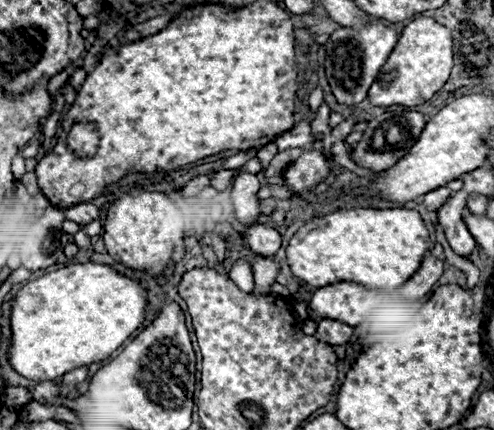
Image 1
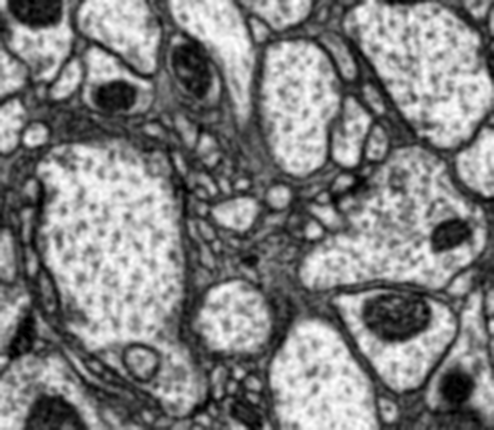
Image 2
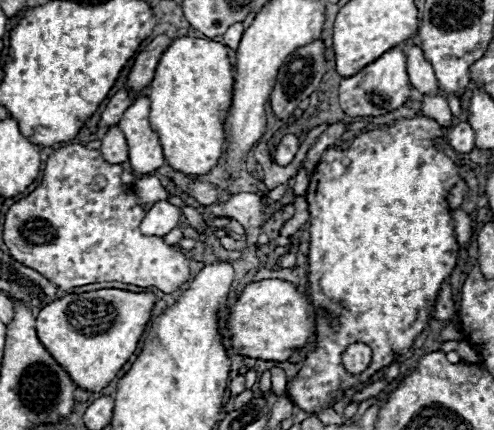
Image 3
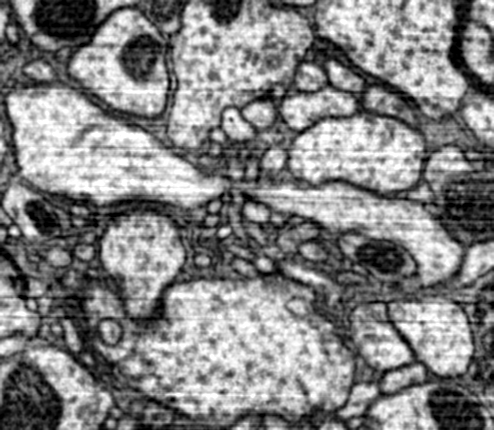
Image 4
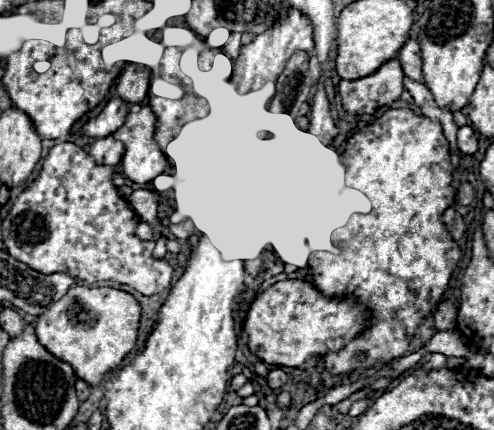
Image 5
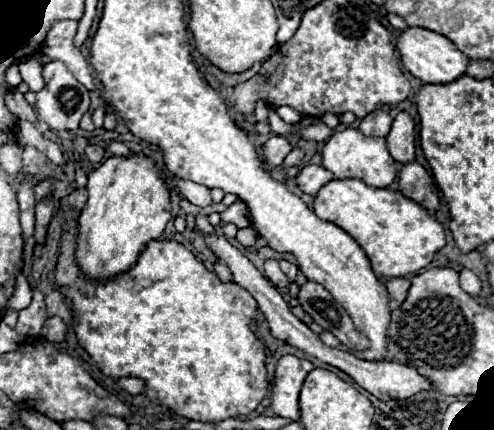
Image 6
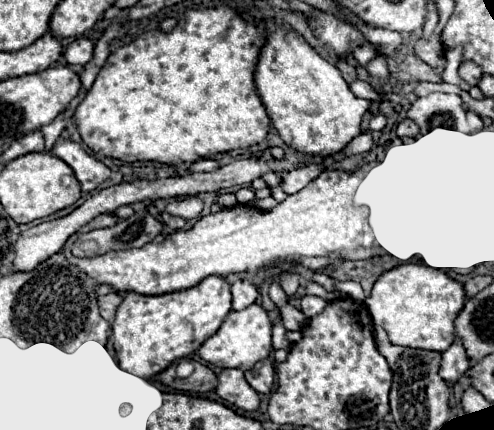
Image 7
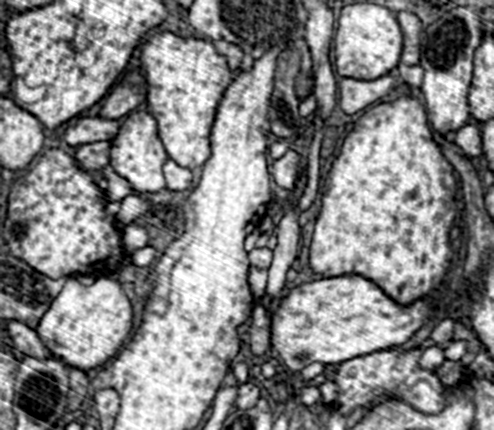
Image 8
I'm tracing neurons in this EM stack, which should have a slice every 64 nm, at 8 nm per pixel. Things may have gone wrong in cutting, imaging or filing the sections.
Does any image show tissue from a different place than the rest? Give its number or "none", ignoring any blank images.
none

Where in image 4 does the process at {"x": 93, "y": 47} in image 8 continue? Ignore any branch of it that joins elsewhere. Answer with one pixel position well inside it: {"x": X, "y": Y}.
{"x": 397, "y": 24}

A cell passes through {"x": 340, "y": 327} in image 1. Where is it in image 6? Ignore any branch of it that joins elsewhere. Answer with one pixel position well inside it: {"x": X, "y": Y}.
{"x": 376, "y": 123}

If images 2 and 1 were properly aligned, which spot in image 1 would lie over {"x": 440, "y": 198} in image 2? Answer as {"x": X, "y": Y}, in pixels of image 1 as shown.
{"x": 291, "y": 405}

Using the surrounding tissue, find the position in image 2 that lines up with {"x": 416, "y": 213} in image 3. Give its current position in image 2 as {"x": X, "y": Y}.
{"x": 77, "y": 213}

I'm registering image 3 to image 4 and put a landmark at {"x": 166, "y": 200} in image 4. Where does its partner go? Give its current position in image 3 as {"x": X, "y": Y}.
{"x": 229, "y": 295}

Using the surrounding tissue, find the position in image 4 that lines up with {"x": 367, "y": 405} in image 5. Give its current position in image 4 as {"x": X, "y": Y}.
{"x": 61, "y": 341}

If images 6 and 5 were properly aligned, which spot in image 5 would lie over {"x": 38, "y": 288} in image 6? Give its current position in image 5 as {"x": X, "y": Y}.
{"x": 418, "y": 355}

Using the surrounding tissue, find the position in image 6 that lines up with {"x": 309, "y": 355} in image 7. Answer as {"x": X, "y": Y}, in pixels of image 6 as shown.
{"x": 334, "y": 89}

